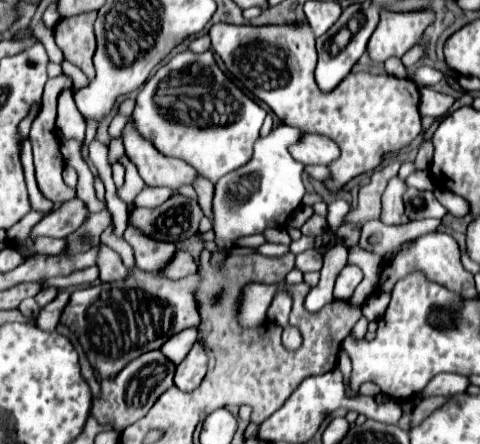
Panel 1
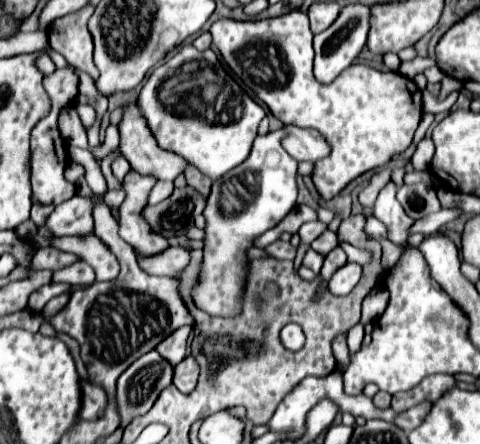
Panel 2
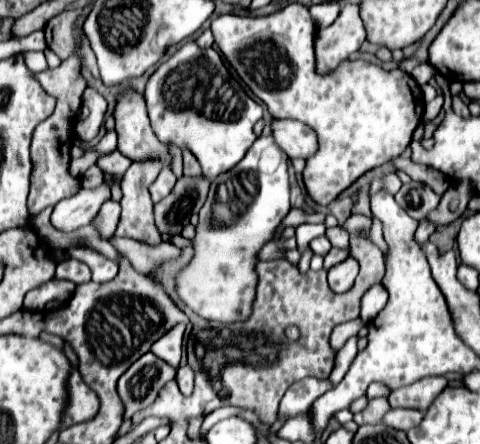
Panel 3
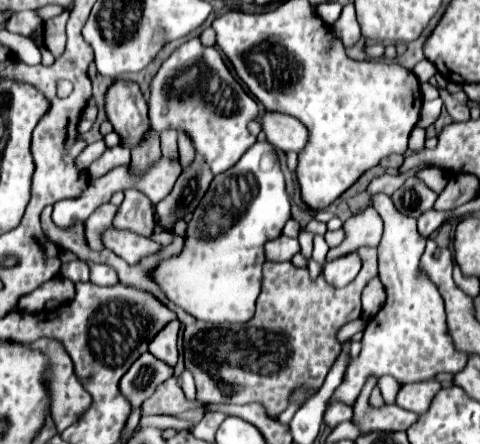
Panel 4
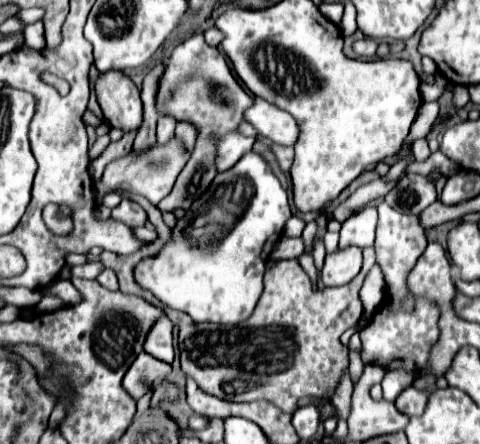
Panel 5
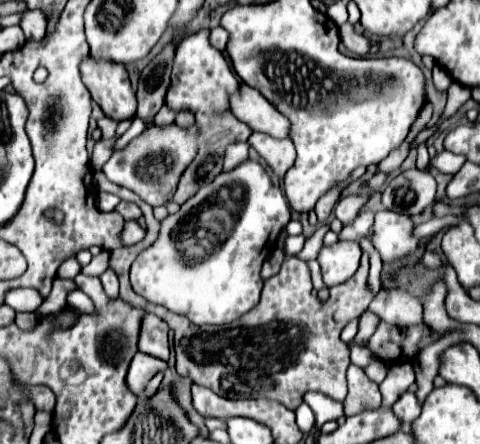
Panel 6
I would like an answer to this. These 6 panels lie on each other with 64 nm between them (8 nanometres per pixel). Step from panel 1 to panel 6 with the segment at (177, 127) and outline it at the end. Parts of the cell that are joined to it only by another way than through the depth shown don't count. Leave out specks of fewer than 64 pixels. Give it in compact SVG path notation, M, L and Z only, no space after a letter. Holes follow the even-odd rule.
M198 30L190 34L178 48L172 68L172 86L166 94L166 104L172 110L190 108L192 112L224 112L230 110L228 96L236 92L238 78L232 74L230 64L220 50L216 50L210 40L210 30ZM234 142L226 148L226 156L224 156L224 170L232 170L236 166L240 166L244 160L248 160L248 142Z

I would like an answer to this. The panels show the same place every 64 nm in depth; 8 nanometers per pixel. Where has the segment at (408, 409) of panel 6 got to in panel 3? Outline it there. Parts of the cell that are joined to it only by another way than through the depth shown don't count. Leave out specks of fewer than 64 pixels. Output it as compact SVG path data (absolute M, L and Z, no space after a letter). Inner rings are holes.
M430 376L424 380L418 380L416 384L410 384L408 388L398 388L390 394L390 406L392 408L420 408L428 410L428 406L434 402L434 398L446 388L446 378L442 376Z

